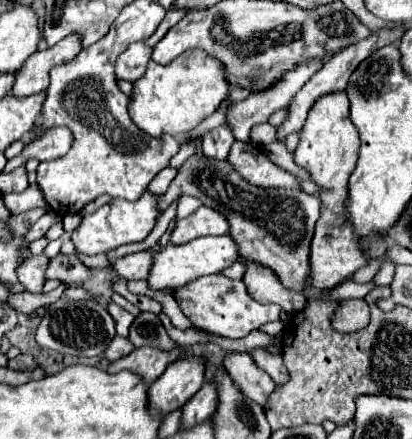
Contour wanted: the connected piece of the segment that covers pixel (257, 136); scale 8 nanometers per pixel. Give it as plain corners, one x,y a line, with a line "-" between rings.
270,123
256,125
256,127
250,131
250,139
256,141
256,143
272,143
272,141
276,141
276,139
274,139
274,127
272,127

